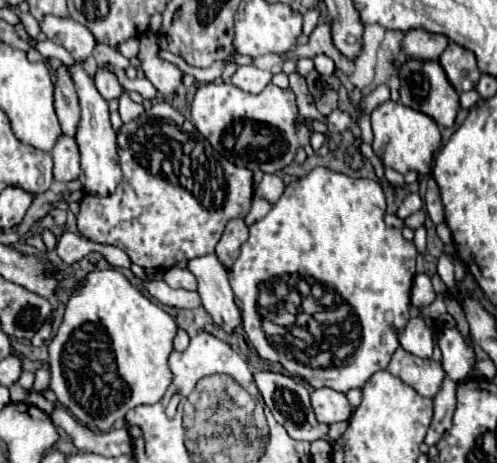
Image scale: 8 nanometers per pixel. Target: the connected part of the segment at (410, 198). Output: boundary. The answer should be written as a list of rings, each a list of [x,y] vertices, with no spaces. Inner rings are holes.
[[[418,192],[411,193],[403,200],[396,215],[401,219],[405,219],[409,215],[419,211],[422,206],[423,201]]]

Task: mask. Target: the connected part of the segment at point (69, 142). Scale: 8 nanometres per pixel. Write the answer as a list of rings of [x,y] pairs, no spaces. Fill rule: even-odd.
[[[63,135],[57,145],[51,151],[53,155],[53,179],[61,183],[69,183],[79,179],[81,167],[79,167],[79,149],[73,137]]]

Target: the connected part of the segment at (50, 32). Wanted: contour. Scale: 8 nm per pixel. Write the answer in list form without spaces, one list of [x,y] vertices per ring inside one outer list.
[[[47,15],[43,21],[41,21],[41,31],[47,35],[47,39],[51,39],[53,43],[57,45],[63,45],[73,57],[75,61],[85,61],[87,57],[93,55],[93,49],[97,45],[93,33],[73,21],[71,17],[67,19],[59,19],[59,17],[53,17],[53,15]]]

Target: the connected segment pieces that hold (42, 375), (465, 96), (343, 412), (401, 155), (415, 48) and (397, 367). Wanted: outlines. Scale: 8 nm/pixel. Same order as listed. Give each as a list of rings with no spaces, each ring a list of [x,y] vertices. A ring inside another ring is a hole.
[[[45,365],[43,369],[39,369],[39,371],[35,373],[35,387],[33,387],[33,391],[41,393],[41,391],[47,389],[47,387],[49,387],[49,367]]]
[[[475,89],[465,91],[459,95],[460,107],[462,109],[469,110],[477,104],[479,99],[481,99],[481,95],[477,95],[477,91],[475,91]]]
[[[329,387],[315,389],[311,393],[311,403],[313,403],[313,409],[315,409],[317,421],[327,423],[327,425],[331,425],[335,421],[347,421],[349,419],[349,413],[353,409],[349,405],[345,393],[333,391]]]
[[[385,101],[371,113],[371,125],[373,125],[373,151],[383,161],[385,167],[391,167],[399,173],[417,171],[421,175],[427,175],[431,171],[433,153],[441,147],[441,133],[439,127],[429,115],[415,111],[411,107],[405,107],[403,103]]]
[[[411,29],[403,39],[403,49],[409,59],[439,59],[439,55],[449,45],[449,39],[445,35],[429,33],[425,29]]]
[[[405,349],[395,351],[391,363],[387,365],[387,371],[397,375],[403,383],[411,385],[419,395],[431,399],[437,395],[445,379],[445,371],[439,361],[415,357]]]

